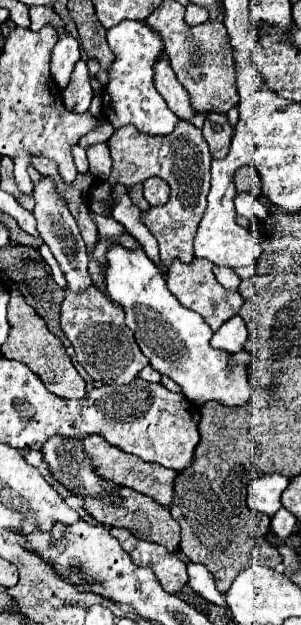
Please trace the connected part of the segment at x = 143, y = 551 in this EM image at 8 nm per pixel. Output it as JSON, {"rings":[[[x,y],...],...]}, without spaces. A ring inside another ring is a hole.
{"rings":[[[110,529],[110,533],[120,541],[122,549],[130,555],[130,559],[140,565],[152,569],[160,585],[166,593],[178,593],[188,577],[186,577],[186,563],[180,561],[172,551],[158,543],[140,541],[128,529]]]}

